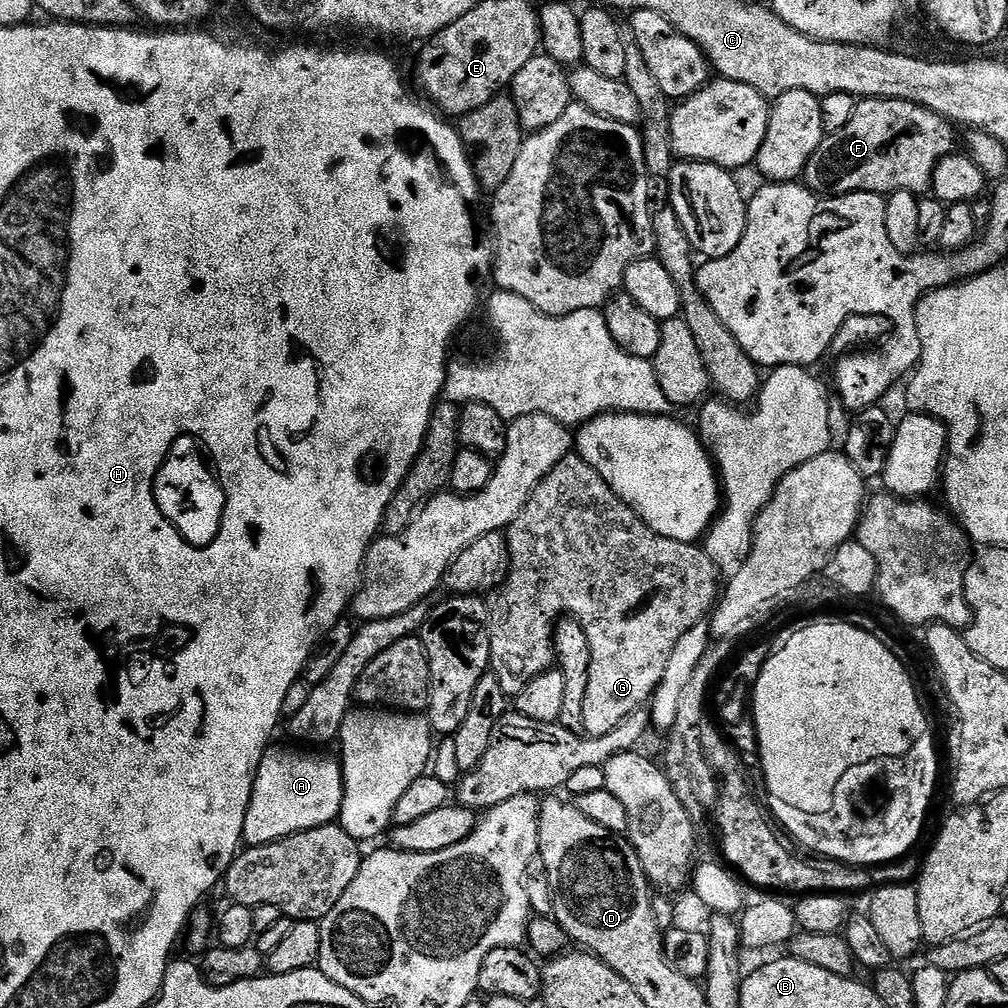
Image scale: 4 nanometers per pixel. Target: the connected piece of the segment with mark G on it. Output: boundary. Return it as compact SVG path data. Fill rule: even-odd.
M570 454L566 458L562 458L562 462L558 462L558 466L554 466L554 470L550 470L550 474L546 474L546 478L542 478L540 485L534 490L534 494L526 502L526 506L518 514L518 518L506 530L508 538L508 576L499 585L496 596L496 608L491 609L490 612L490 627L492 630L492 663L490 670L498 678L498 682L502 682L502 690L509 698L516 697L535 676L540 676L542 673L549 671L554 664L554 633L556 625L561 617L565 616L577 620L579 624L586 630L586 638L590 642L590 674L588 675L588 685L586 686L586 710L584 711L584 732L589 736L601 736L602 734L610 734L610 730L614 730L618 726L618 722L622 722L622 718L629 716L634 710L645 707L651 701L652 696L656 692L659 683L662 682L662 676L666 671L666 664L670 659L670 654L674 651L674 646L677 645L679 638L686 631L690 630L696 623L703 621L705 617L713 611L714 605L718 600L718 593L722 588L722 580L720 584L721 573L718 571L716 565L712 563L711 559L707 556L703 547L696 544L687 544L686 542L674 542L674 538L662 538L662 534L658 534L654 530L650 530L650 526L646 526L646 522L642 522L642 518L632 508L627 508L622 501L620 501L614 494L614 490L610 490L610 486L598 474L598 470L594 470L594 466L587 464L584 459L578 455Z

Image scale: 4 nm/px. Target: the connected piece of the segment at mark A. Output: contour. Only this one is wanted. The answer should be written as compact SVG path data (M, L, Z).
M269 747L264 753L256 775L252 778L250 806L246 810L249 822L265 820L268 824L296 824L299 831L314 830L323 824L339 821L344 797L344 770L339 759L331 760L328 756L315 756L315 751L291 752L288 748Z

